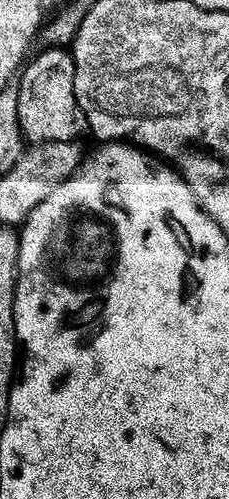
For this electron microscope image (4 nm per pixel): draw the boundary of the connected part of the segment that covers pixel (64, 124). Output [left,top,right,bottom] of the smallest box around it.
[17,48,87,143]

